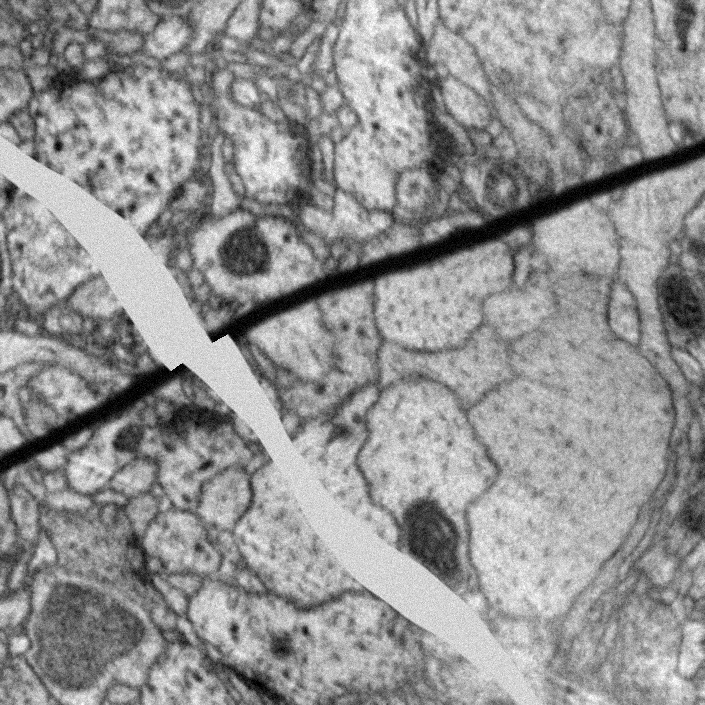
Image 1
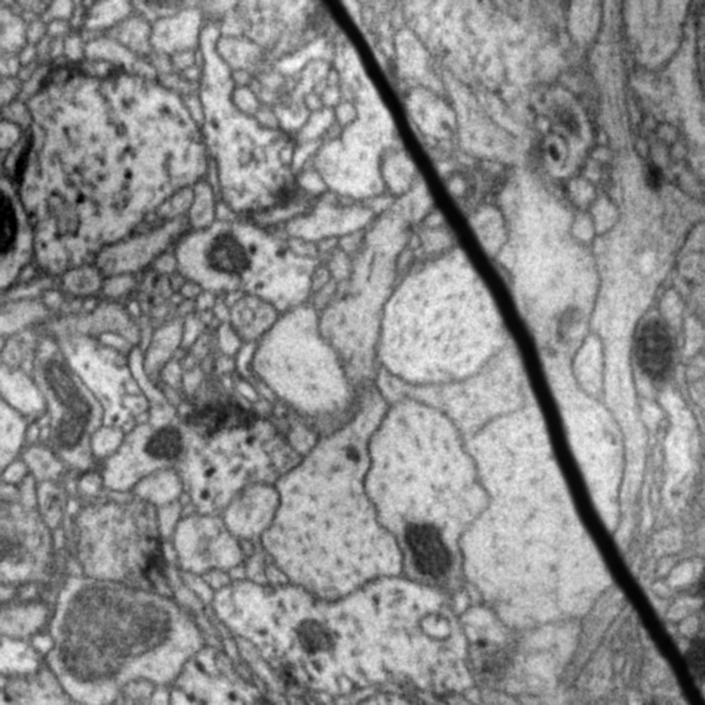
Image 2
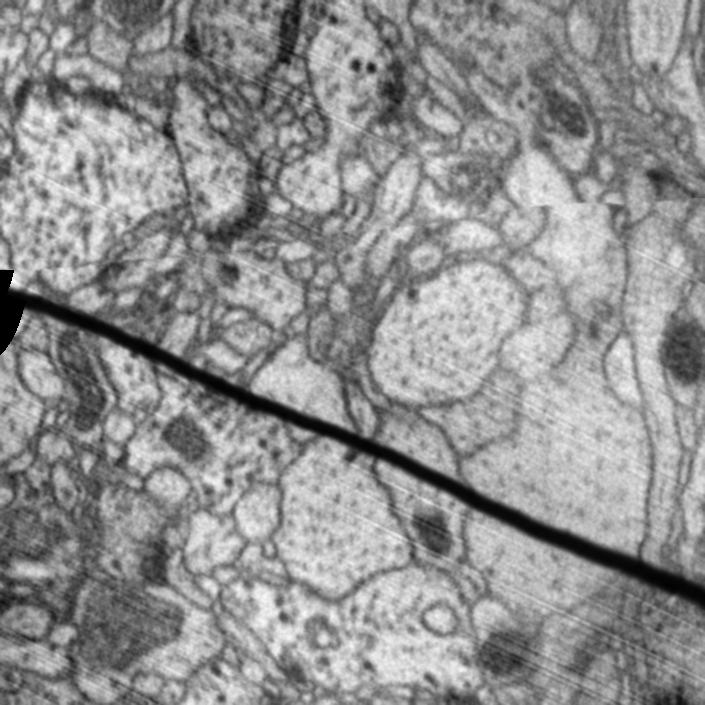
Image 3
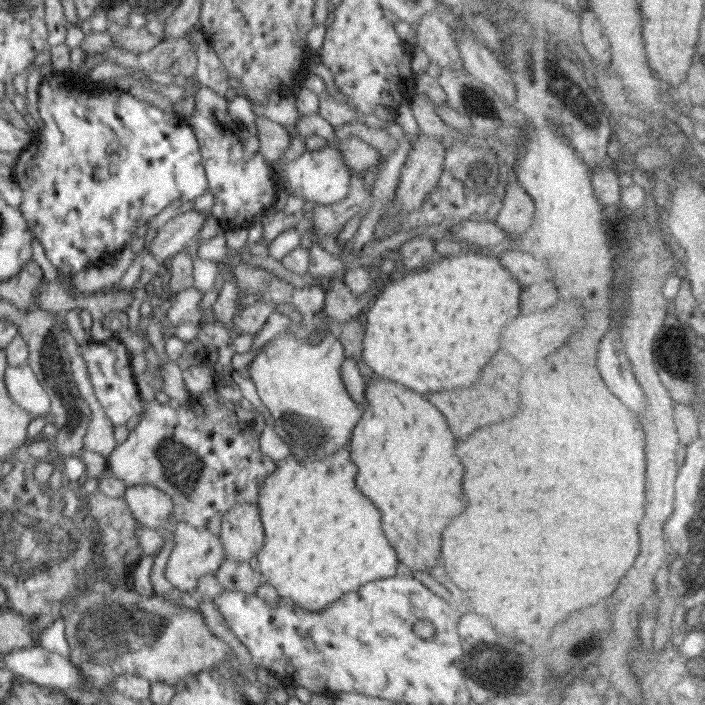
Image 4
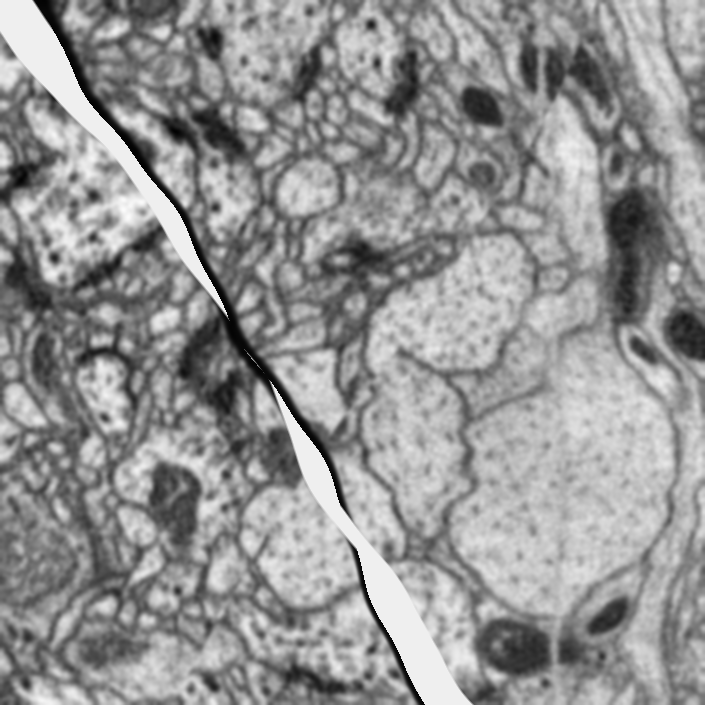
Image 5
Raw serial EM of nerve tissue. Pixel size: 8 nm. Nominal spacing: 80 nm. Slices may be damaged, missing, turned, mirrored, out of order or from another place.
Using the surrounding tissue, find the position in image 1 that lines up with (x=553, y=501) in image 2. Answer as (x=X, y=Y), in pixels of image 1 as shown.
(x=554, y=480)

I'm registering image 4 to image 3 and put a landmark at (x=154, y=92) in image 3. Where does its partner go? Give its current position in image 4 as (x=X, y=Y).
(x=171, y=82)

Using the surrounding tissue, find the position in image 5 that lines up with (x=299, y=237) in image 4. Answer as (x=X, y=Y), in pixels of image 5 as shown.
(x=289, y=250)

